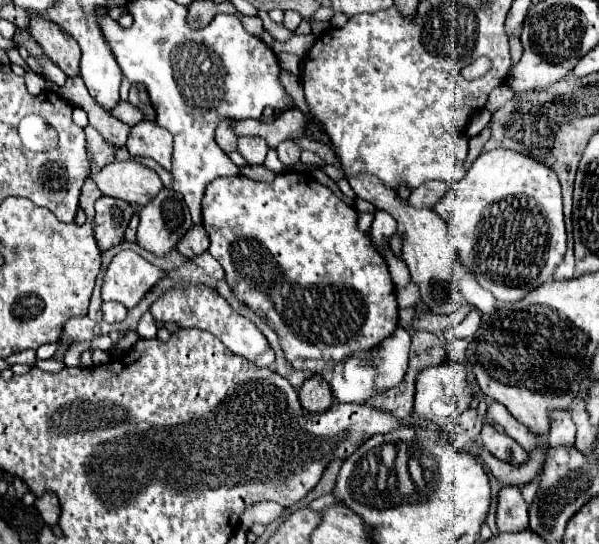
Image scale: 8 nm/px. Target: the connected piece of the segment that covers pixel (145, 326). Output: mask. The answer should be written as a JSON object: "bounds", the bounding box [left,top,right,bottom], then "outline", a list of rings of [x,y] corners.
{"bounds":[137,312,157,338],"outline":[[[145,312],[145,314],[141,316],[137,328],[139,328],[139,338],[155,338],[155,334],[157,334],[155,320],[153,320],[153,316],[151,316],[149,312]]]}

